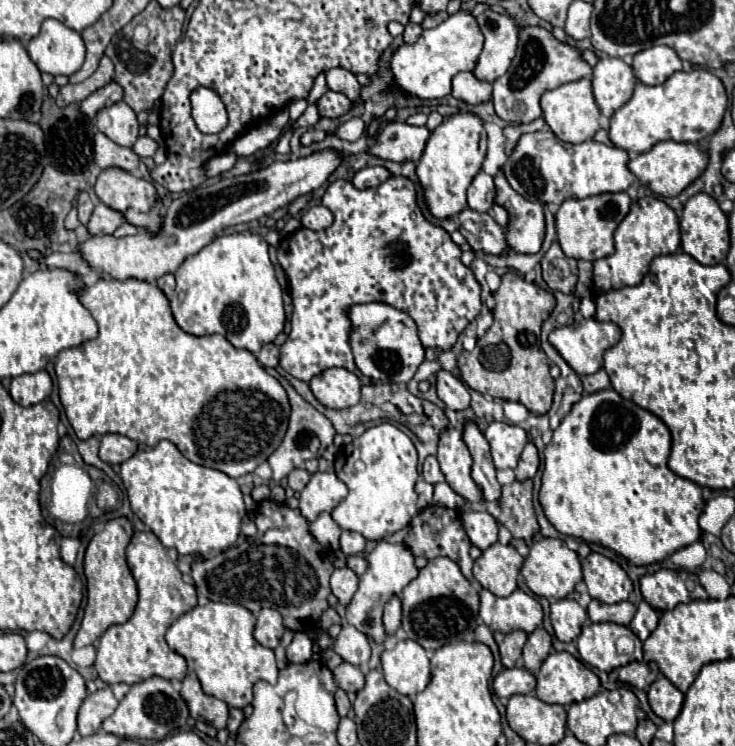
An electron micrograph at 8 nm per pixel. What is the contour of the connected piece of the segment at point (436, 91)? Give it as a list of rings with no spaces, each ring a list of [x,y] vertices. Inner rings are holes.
[[[465,10],[455,12],[435,28],[423,30],[415,44],[403,44],[393,54],[391,68],[399,90],[423,100],[435,100],[451,94],[451,78],[457,72],[475,68],[475,60],[481,54],[483,40],[485,38],[481,34],[477,18]]]

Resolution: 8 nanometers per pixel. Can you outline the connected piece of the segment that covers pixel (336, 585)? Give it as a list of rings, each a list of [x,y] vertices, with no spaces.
[[[337,568],[331,574],[331,592],[345,606],[345,604],[351,602],[353,594],[357,592],[357,582],[359,582],[359,578],[351,568]]]

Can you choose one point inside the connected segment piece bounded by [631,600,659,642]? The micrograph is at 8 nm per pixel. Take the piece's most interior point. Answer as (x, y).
(645, 621)

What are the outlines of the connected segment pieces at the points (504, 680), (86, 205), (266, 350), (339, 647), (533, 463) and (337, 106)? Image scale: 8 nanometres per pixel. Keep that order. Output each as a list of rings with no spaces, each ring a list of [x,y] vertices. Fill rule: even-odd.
[[[523,666],[505,668],[495,676],[493,692],[499,698],[511,698],[513,694],[533,694],[535,692],[535,676]]]
[[[87,192],[79,194],[79,198],[77,198],[77,212],[79,212],[79,224],[87,226],[89,218],[91,218],[91,212],[93,212],[93,202],[91,202]]]
[[[273,342],[265,344],[255,356],[257,356],[257,360],[259,360],[263,366],[277,368],[277,364],[279,364],[279,348],[277,348]]]
[[[343,624],[341,634],[337,636],[333,650],[349,664],[355,666],[365,666],[369,662],[371,656],[371,648],[369,648],[369,640],[367,636],[363,636],[359,630],[355,630],[349,624]]]
[[[527,442],[523,454],[521,454],[521,460],[515,468],[515,476],[517,480],[527,480],[527,478],[533,478],[535,472],[539,468],[539,452],[535,448],[533,442]]]
[[[327,92],[325,98],[319,98],[317,108],[325,118],[341,118],[351,110],[351,100],[341,92]]]

